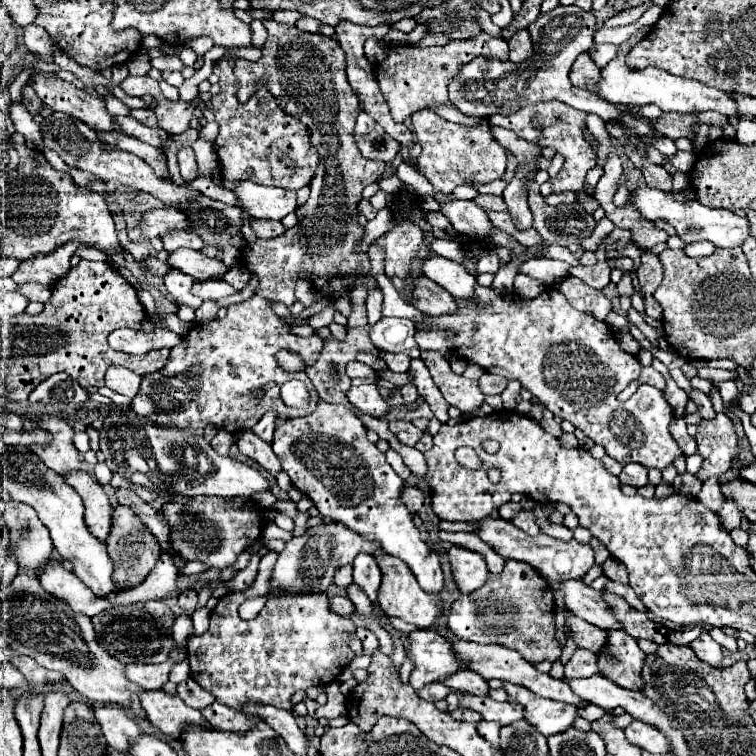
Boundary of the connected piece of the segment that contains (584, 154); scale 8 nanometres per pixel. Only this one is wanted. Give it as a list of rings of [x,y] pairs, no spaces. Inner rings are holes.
[[[547,101],[547,103],[535,103],[529,107],[519,109],[517,113],[511,115],[491,115],[489,125],[499,125],[505,129],[515,131],[519,137],[537,143],[541,147],[551,147],[555,149],[563,159],[563,169],[551,177],[551,189],[553,193],[563,193],[563,191],[581,191],[585,185],[585,175],[591,167],[595,167],[595,151],[591,145],[583,139],[583,127],[585,127],[585,113],[577,111],[573,107],[567,107],[565,103],[559,101]]]

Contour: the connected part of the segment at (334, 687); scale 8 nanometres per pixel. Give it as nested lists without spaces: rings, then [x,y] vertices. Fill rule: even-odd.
[[[339,681],[331,683],[327,689],[327,703],[325,705],[317,705],[317,703],[309,698],[304,699],[307,705],[308,714],[315,719],[335,719],[339,715],[343,715],[345,709],[345,695],[339,691]]]

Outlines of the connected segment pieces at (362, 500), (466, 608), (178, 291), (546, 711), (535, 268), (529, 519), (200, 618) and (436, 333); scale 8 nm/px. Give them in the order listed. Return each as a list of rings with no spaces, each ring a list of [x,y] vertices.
[[[319,401],[313,413],[287,419],[285,425],[277,427],[271,447],[291,483],[315,503],[323,517],[343,523],[365,539],[379,541],[385,553],[409,565],[423,591],[443,595],[439,555],[421,539],[411,521],[413,515],[399,497],[405,481],[385,461],[385,453],[367,441],[367,429],[359,417],[343,405]]]
[[[505,561],[503,571],[499,575],[489,575],[489,581],[481,589],[455,599],[451,603],[447,625],[459,639],[473,643],[495,643],[515,649],[521,653],[523,659],[527,659],[533,665],[541,661],[551,661],[551,663],[557,661],[563,649],[563,645],[555,639],[557,625],[555,625],[555,599],[551,587],[531,565],[519,561]]]
[[[171,269],[171,275],[167,275],[167,279],[163,279],[163,281],[165,281],[167,291],[175,297],[175,301],[177,301],[179,305],[191,305],[191,307],[195,307],[195,309],[201,307],[203,299],[191,295],[191,285],[193,285],[195,279],[191,279],[189,275],[185,275],[185,273],[179,271],[179,269]]]
[[[503,683],[503,689],[509,695],[509,703],[519,703],[527,711],[525,721],[545,737],[567,730],[577,717],[575,705],[533,695],[513,683]]]
[[[531,259],[527,263],[521,265],[519,273],[525,273],[533,279],[539,279],[547,285],[551,283],[559,283],[561,279],[567,277],[567,269],[569,265],[563,261],[551,261],[551,259]]]
[[[519,511],[513,519],[509,519],[515,527],[525,531],[527,535],[539,535],[539,525],[533,519],[533,511]]]
[[[206,607],[197,609],[192,615],[192,621],[194,622],[194,629],[196,635],[202,635],[207,631],[210,624],[211,611]]]
[[[475,285],[475,299],[457,299],[457,303],[459,311],[455,311],[455,315],[441,315],[439,319],[431,319],[429,315],[425,315],[425,329],[417,327],[415,333],[415,341],[421,351],[433,349],[441,355],[455,353],[471,363],[481,365],[485,371],[521,381],[521,385],[531,391],[553,415],[571,421],[589,439],[603,445],[605,453],[621,465],[639,463],[663,471],[667,465],[673,463],[677,455],[681,455],[679,445],[669,433],[673,409],[665,401],[663,391],[651,385],[641,385],[629,401],[619,401],[617,395],[631,381],[639,379],[641,365],[637,357],[625,353],[619,347],[613,331],[607,327],[605,321],[597,321],[593,315],[573,309],[555,287],[543,291],[535,299],[525,299],[519,295],[497,295],[491,287]]]

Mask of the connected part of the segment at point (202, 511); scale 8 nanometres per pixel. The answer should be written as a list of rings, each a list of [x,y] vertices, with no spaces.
[[[173,495],[173,501],[163,505],[163,517],[171,525],[171,539],[175,551],[185,561],[201,561],[207,567],[225,569],[235,563],[237,555],[251,547],[263,533],[263,513],[257,505],[247,505],[241,509],[227,509],[227,499],[223,497],[183,497]]]

